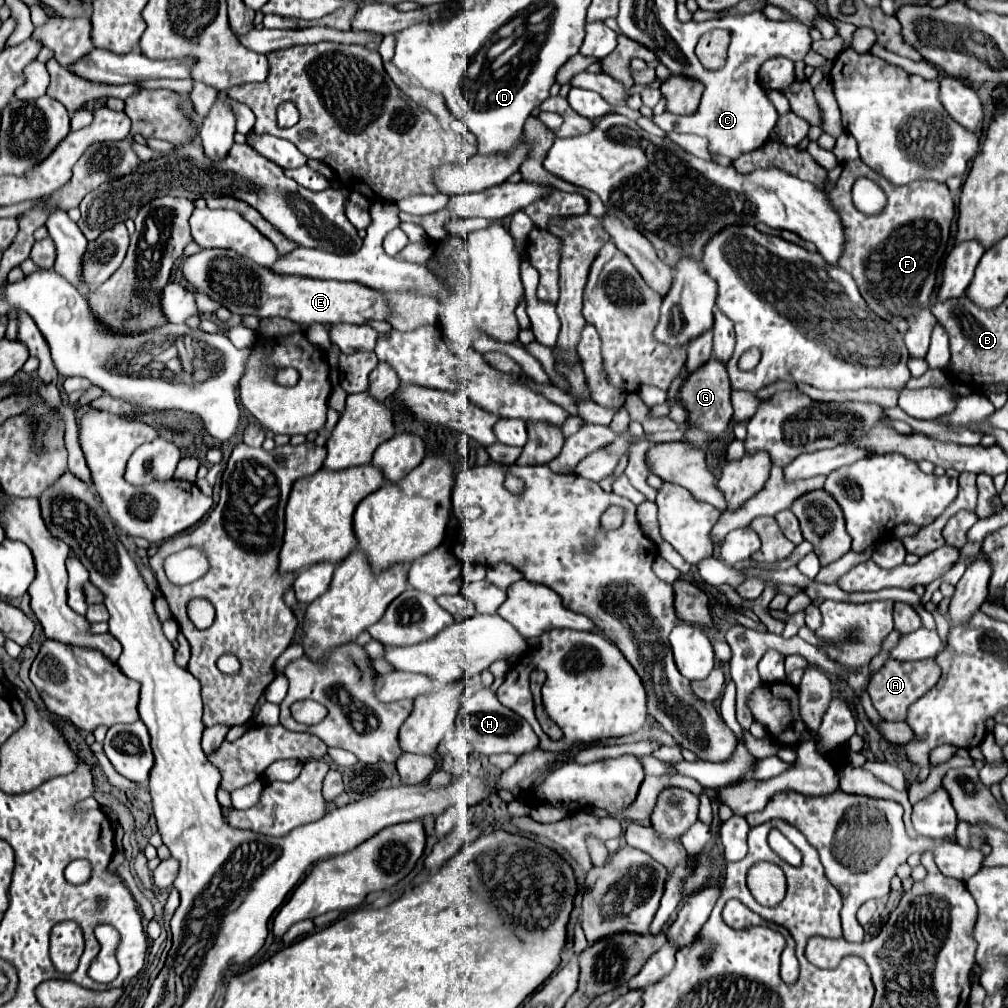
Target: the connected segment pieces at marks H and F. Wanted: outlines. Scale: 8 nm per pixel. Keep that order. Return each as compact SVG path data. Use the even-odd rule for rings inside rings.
M481 689L463 701L461 711L457 715L457 733L461 733L481 755L493 755L493 753L523 755L527 751L533 751L539 743L531 725L527 725L523 717L513 713L511 709L505 709L497 701L495 693L489 689Z
M861 159L857 161L847 161L843 163L843 173L839 181L835 183L835 189L829 191L829 199L837 213L841 215L843 227L845 227L845 237L847 237L847 249L845 255L839 261L839 267L849 271L853 279L859 285L861 297L867 301L869 309L875 311L881 319L889 323L899 323L901 319L907 319L915 315L921 307L931 301L935 285L937 285L937 275L941 271L943 259L947 255L949 247L949 237L951 237L951 223L955 217L955 203L951 197L951 191L947 185L937 183L937 181L913 181L909 185L893 185L873 169L869 169ZM859 177L869 177L873 179L885 193L887 193L887 207L879 215L863 215L853 207L851 201L851 185Z

